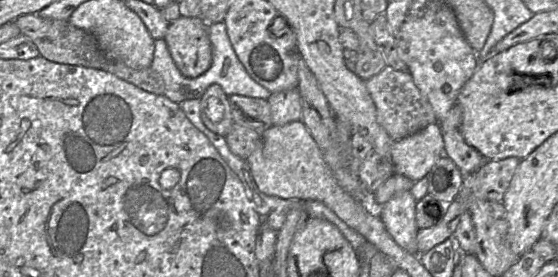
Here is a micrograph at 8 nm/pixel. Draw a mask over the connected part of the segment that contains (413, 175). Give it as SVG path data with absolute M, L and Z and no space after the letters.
M432 123L420 131L393 142L390 160L395 173L416 182L425 177L444 155L440 125Z

